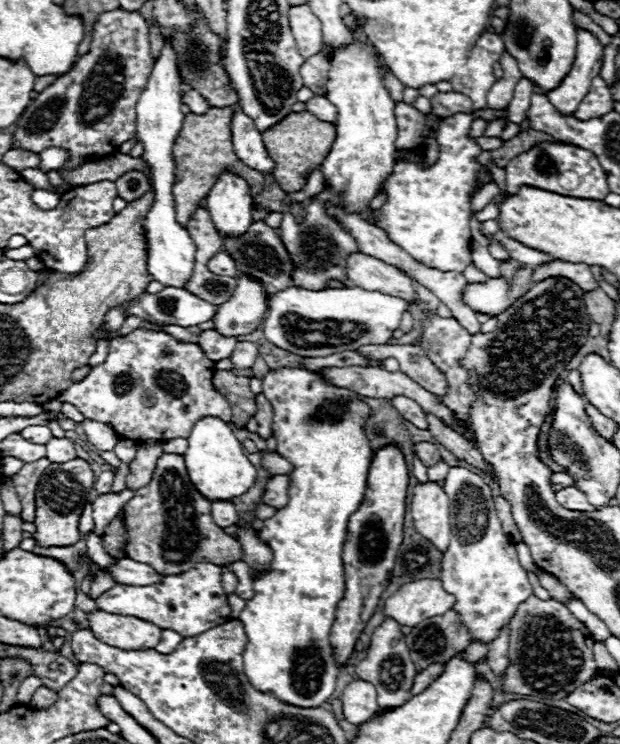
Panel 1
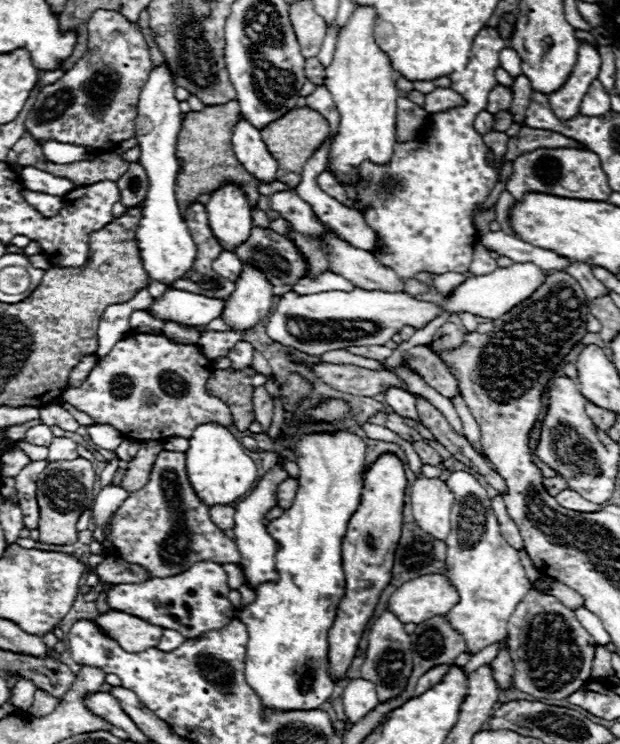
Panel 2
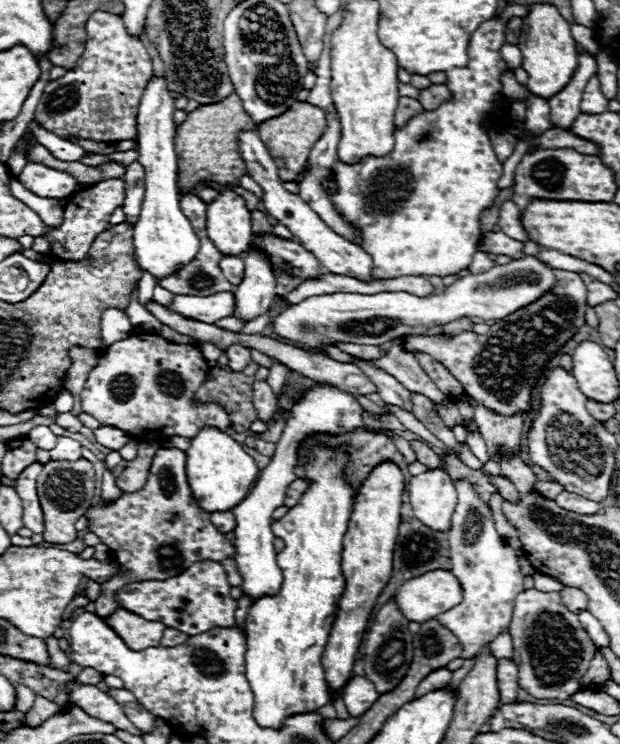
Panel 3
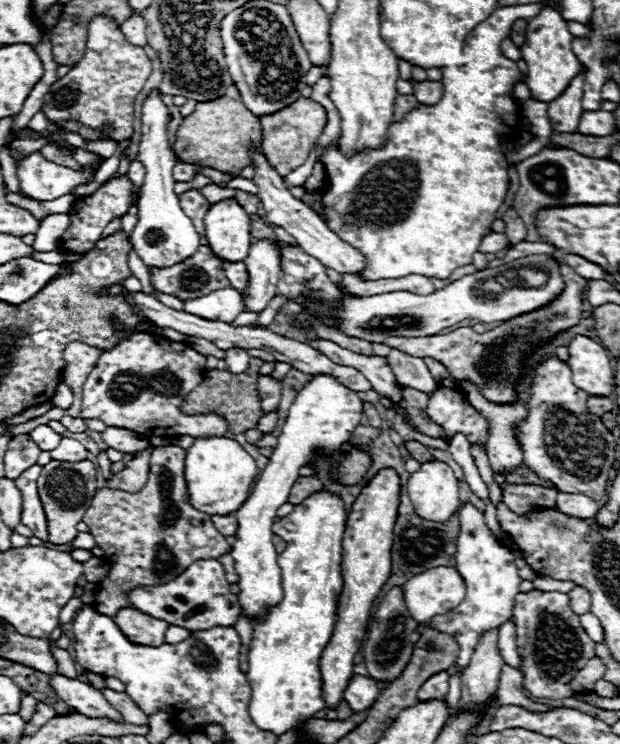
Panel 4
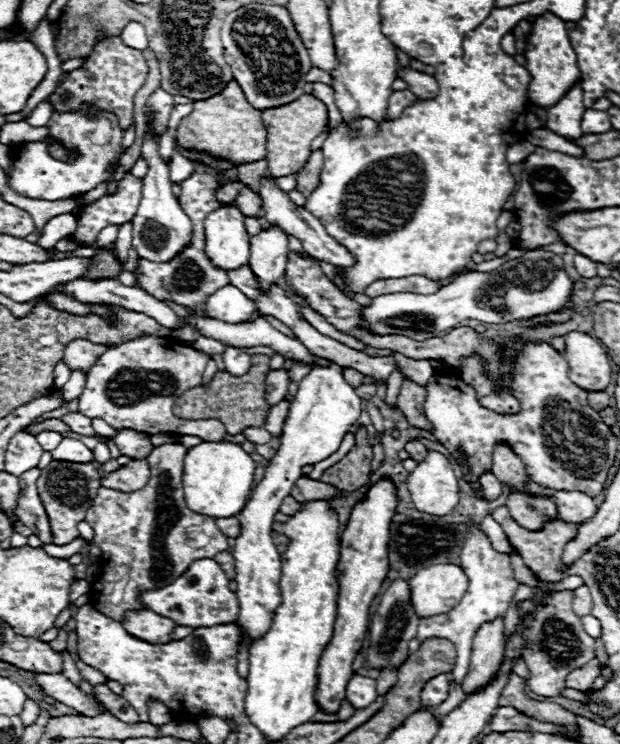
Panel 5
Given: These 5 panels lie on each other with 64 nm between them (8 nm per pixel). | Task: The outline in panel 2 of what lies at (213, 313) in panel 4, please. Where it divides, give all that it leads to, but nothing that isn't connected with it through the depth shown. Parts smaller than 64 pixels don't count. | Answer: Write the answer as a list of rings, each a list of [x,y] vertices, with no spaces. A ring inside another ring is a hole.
[[[168,288],[160,298],[154,298],[146,312],[164,322],[176,322],[182,326],[208,324],[224,310],[224,300],[206,298],[200,294]]]

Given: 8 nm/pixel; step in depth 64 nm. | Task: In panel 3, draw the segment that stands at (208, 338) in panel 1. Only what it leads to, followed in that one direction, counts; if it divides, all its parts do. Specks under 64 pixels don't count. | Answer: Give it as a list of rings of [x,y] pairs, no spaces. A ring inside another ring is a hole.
[[[270,313],[266,314],[247,322],[245,326],[239,331],[245,334],[260,333],[265,327],[267,327],[272,321]],[[202,342],[202,354],[204,354],[204,358],[206,358],[210,367],[216,366],[218,356],[224,354],[224,352],[226,352],[226,350],[218,348],[218,346],[212,344],[212,342]]]

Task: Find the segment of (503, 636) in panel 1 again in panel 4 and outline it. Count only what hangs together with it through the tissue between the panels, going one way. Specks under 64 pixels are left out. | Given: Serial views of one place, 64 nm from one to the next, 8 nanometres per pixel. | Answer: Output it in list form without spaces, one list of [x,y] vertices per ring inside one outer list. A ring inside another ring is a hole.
[[[508,664],[502,666],[500,684],[498,684],[498,706],[506,706],[506,704],[524,706],[530,710],[548,710],[550,708],[544,704],[534,704],[532,700],[528,700],[522,694],[522,674],[520,674],[520,670],[516,670]]]

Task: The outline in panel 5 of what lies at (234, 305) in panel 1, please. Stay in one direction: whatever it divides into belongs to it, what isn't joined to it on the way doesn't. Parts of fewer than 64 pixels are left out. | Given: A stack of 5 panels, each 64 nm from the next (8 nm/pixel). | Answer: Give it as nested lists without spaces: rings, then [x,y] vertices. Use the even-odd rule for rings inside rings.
[[[270,226],[258,236],[252,236],[252,248],[248,264],[260,280],[260,292],[268,292],[272,284],[278,284],[288,262],[288,238],[286,234]]]

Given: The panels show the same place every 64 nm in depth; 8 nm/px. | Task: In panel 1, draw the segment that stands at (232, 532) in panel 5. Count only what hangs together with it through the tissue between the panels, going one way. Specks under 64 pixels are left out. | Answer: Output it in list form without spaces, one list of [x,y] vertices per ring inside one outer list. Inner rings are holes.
[[[216,500],[216,502],[212,502],[212,518],[220,528],[226,528],[226,526],[236,524],[238,514],[230,500]]]

